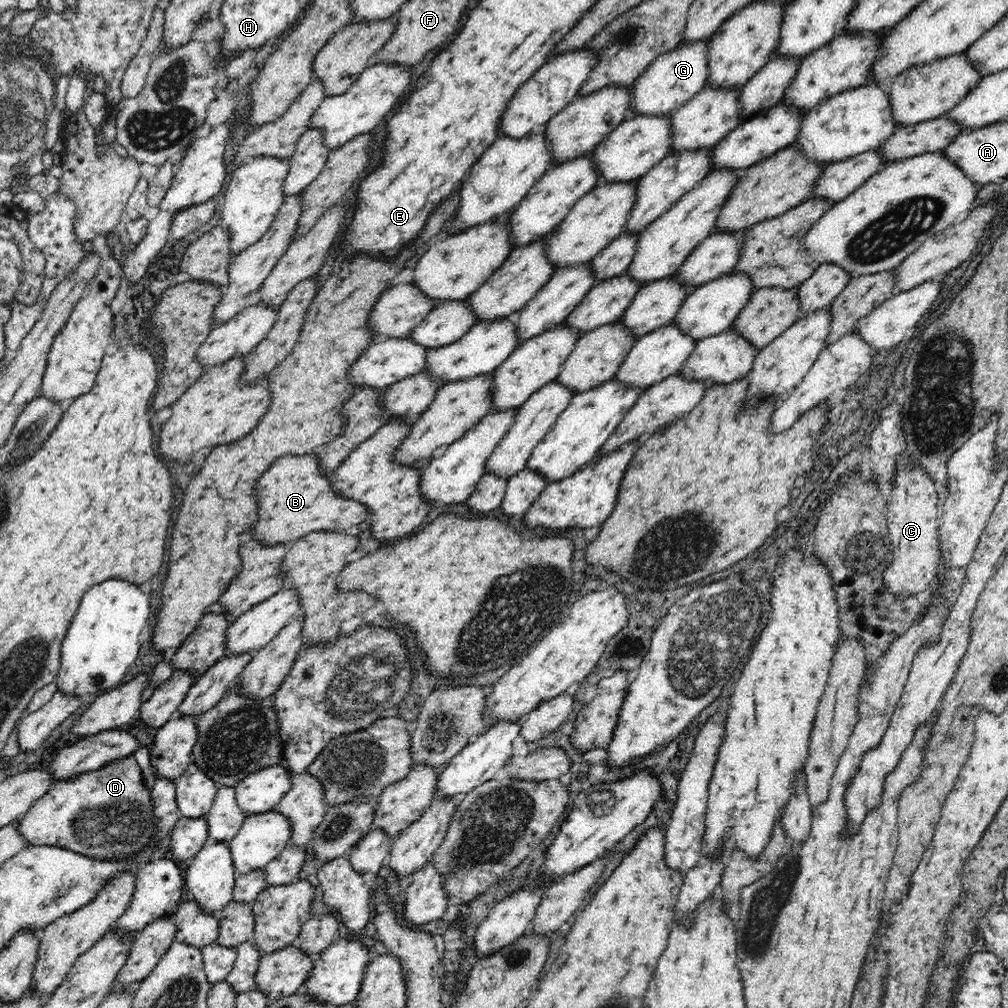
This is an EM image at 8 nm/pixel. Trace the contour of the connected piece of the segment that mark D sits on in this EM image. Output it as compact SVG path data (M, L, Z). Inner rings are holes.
M130 755L114 762L109 762L103 767L97 768L93 771L81 772L80 774L71 776L69 779L62 779L55 781L53 787L44 793L34 804L25 812L25 814L20 818L20 832L26 838L29 845L36 846L51 846L62 848L63 850L68 850L82 856L90 857L94 860L120 860L120 863L124 863L125 860L134 859L137 855L144 853L147 849L154 849L156 851L155 857L160 855L161 850L165 851L168 846L168 841L159 840L157 838L156 832L158 832L158 817L156 817L156 807L154 807L154 799L152 796L151 789L146 785L144 781L144 775L142 775L142 769L134 755Z

